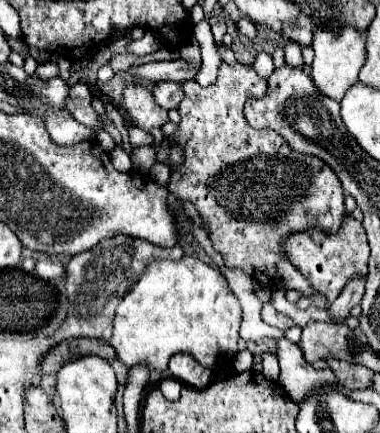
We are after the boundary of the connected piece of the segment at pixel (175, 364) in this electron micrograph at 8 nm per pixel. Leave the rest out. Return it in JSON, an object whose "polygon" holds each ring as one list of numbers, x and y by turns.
{"polygon":[[175,354,169,362,169,372,179,382,193,386,197,390,207,388,211,382,211,370,199,366,199,362,189,354]]}

